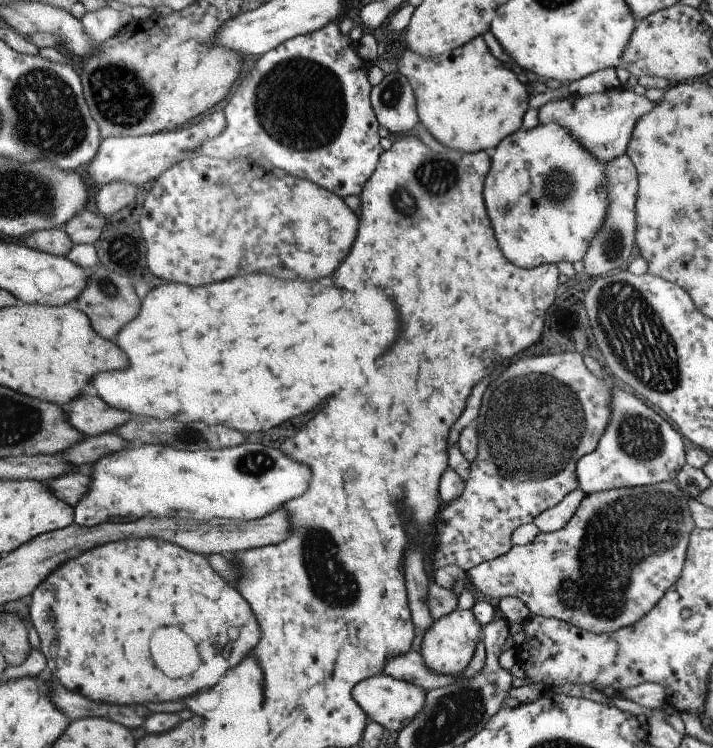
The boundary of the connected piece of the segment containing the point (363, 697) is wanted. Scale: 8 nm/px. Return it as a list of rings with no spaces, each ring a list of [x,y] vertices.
[[[380,672],[362,680],[358,686],[354,686],[352,698],[367,714],[367,718],[392,732],[404,728],[416,716],[416,713],[422,708],[425,694],[426,691],[415,684],[392,678],[386,673]]]

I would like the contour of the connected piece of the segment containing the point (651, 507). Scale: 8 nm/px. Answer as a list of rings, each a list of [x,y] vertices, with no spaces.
[[[662,481],[641,487],[610,489],[609,491],[586,495],[580,501],[574,516],[570,518],[564,528],[551,533],[539,533],[531,543],[527,545],[514,545],[506,554],[500,555],[494,560],[480,563],[467,571],[466,574],[469,578],[470,587],[471,589],[476,588],[478,592],[482,592],[488,599],[496,598],[496,600],[500,600],[504,596],[516,596],[516,598],[520,598],[526,604],[532,615],[560,619],[591,633],[615,633],[617,630],[632,626],[635,622],[644,618],[662,600],[665,592],[680,580],[682,569],[685,565],[690,535],[696,528],[695,520],[689,507],[689,500],[692,499],[686,491],[683,491],[677,485],[676,481]]]

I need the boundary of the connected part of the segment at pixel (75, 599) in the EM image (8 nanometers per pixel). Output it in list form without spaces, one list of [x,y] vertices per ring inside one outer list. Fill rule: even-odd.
[[[130,538],[106,543],[87,550],[50,573],[28,599],[29,625],[36,628],[41,651],[53,678],[68,690],[78,692],[94,702],[112,704],[144,704],[182,700],[198,690],[212,688],[227,670],[233,669],[252,651],[261,639],[257,618],[249,602],[229,585],[207,561],[207,557],[188,552],[158,540]],[[160,626],[192,626],[190,634],[196,640],[202,664],[192,676],[170,680],[152,664],[148,642]]]

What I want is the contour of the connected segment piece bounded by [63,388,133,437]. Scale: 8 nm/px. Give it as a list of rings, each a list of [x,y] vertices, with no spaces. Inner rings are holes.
[[[88,388],[86,394],[81,394],[63,408],[70,424],[88,437],[112,433],[133,417],[130,411],[108,406],[107,402],[92,394]]]

